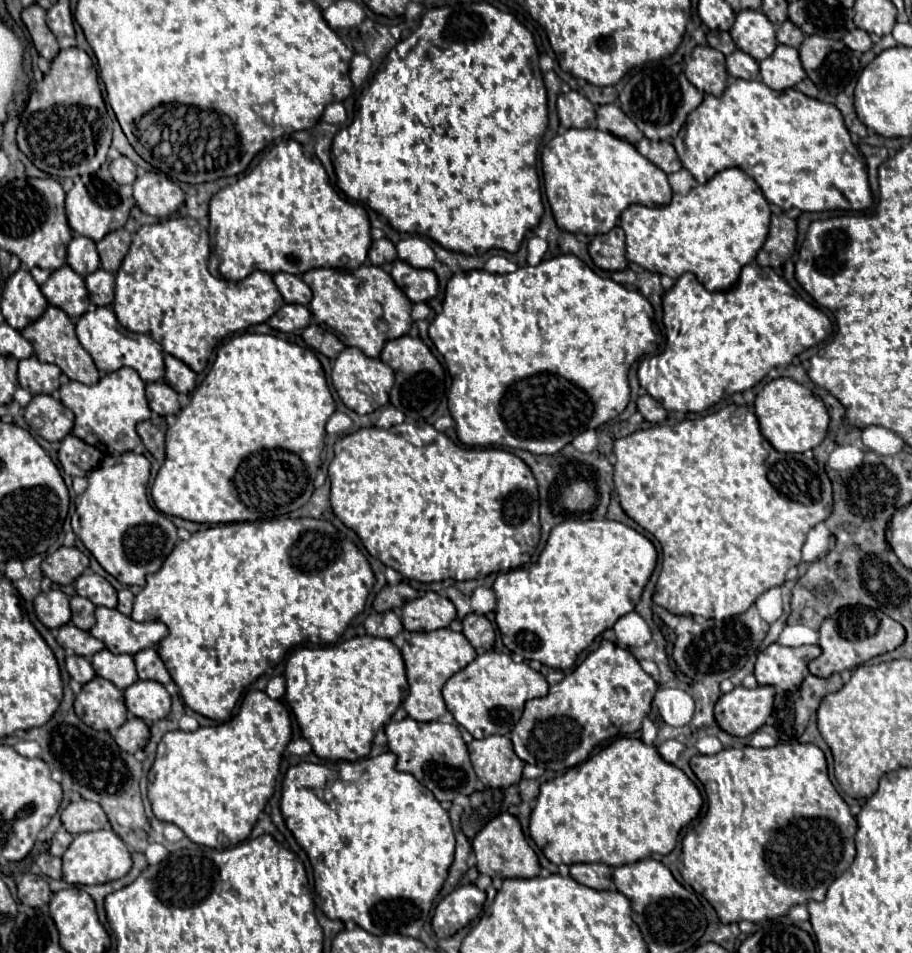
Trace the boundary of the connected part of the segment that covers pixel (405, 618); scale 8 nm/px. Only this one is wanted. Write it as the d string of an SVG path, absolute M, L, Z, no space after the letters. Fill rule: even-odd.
M433 591L405 603L405 607L401 609L403 629L411 633L427 633L441 627L449 627L455 617L455 605L447 597L437 595Z

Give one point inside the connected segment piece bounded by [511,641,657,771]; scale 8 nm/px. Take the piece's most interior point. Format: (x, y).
(607, 696)

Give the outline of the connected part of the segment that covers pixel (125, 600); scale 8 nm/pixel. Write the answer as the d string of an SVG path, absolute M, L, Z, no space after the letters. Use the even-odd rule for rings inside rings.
M129 589L119 591L119 605L117 605L117 609L119 609L123 615L129 615L129 613L131 613L131 607L133 607L133 593L131 593Z

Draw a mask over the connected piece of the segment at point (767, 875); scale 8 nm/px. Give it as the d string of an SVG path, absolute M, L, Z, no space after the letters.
M798 741L781 742L774 747L755 749L755 747L743 747L743 749L723 749L715 755L695 755L691 757L691 769L697 775L697 779L703 783L707 793L707 813L701 817L701 821L691 828L682 841L683 871L681 877L685 883L689 883L697 893L701 893L717 911L721 923L737 923L741 919L759 923L763 919L775 919L781 915L787 915L787 911L793 905L803 905L807 901L823 901L827 887L853 863L855 859L855 831L857 823L855 817L849 813L849 805L843 801L843 797L837 793L833 783L827 775L827 761L823 751L811 743L799 743Z

